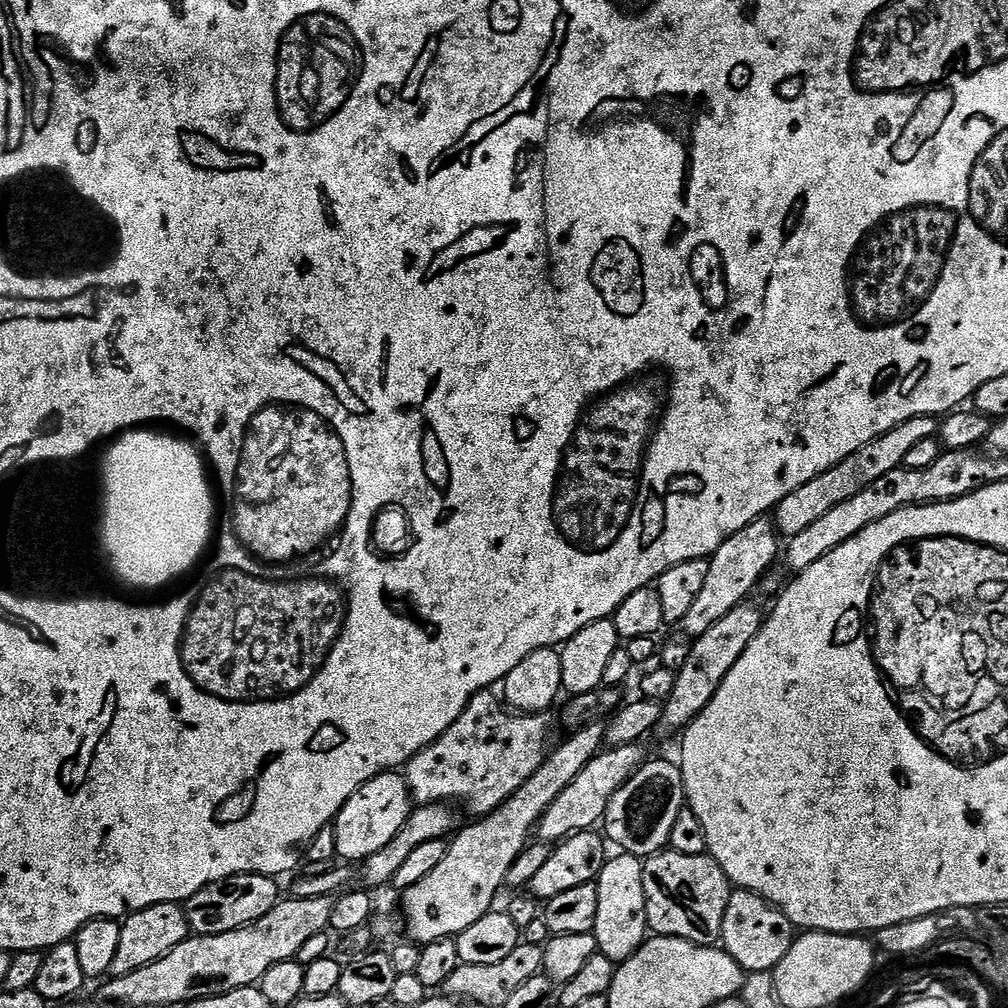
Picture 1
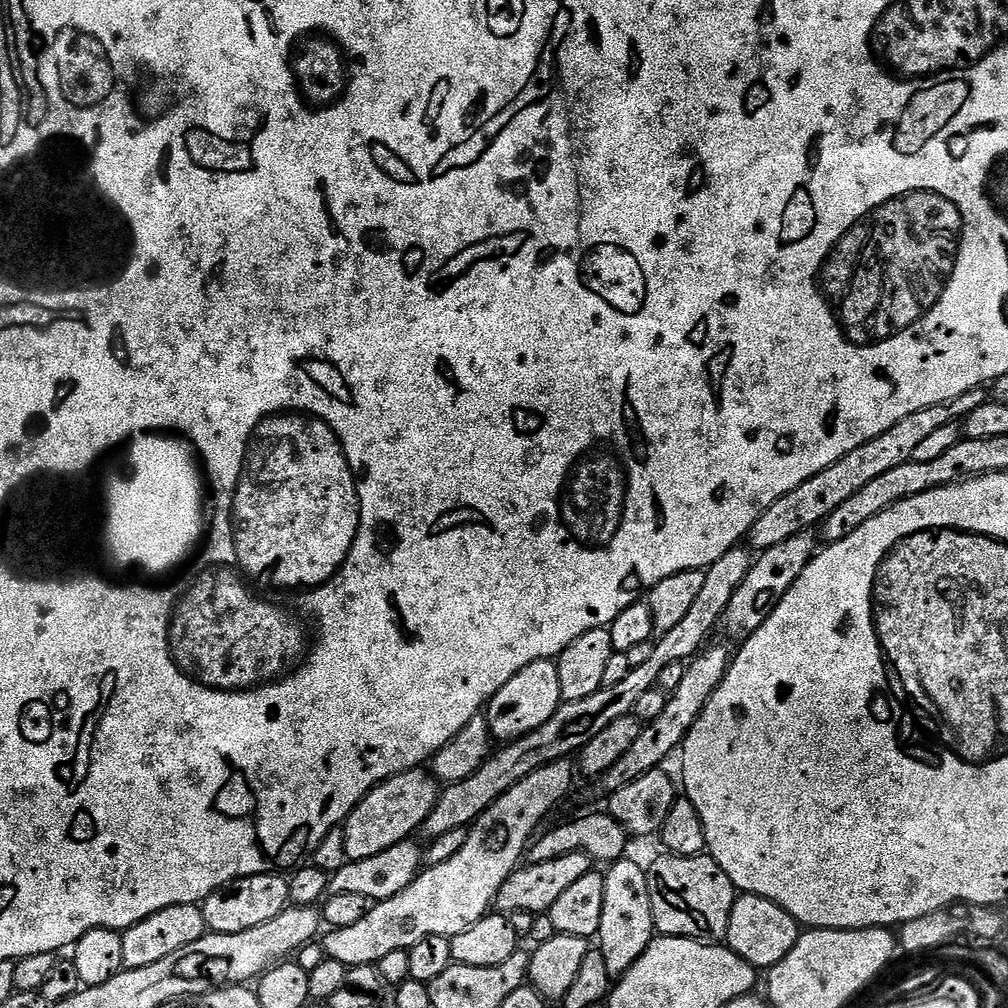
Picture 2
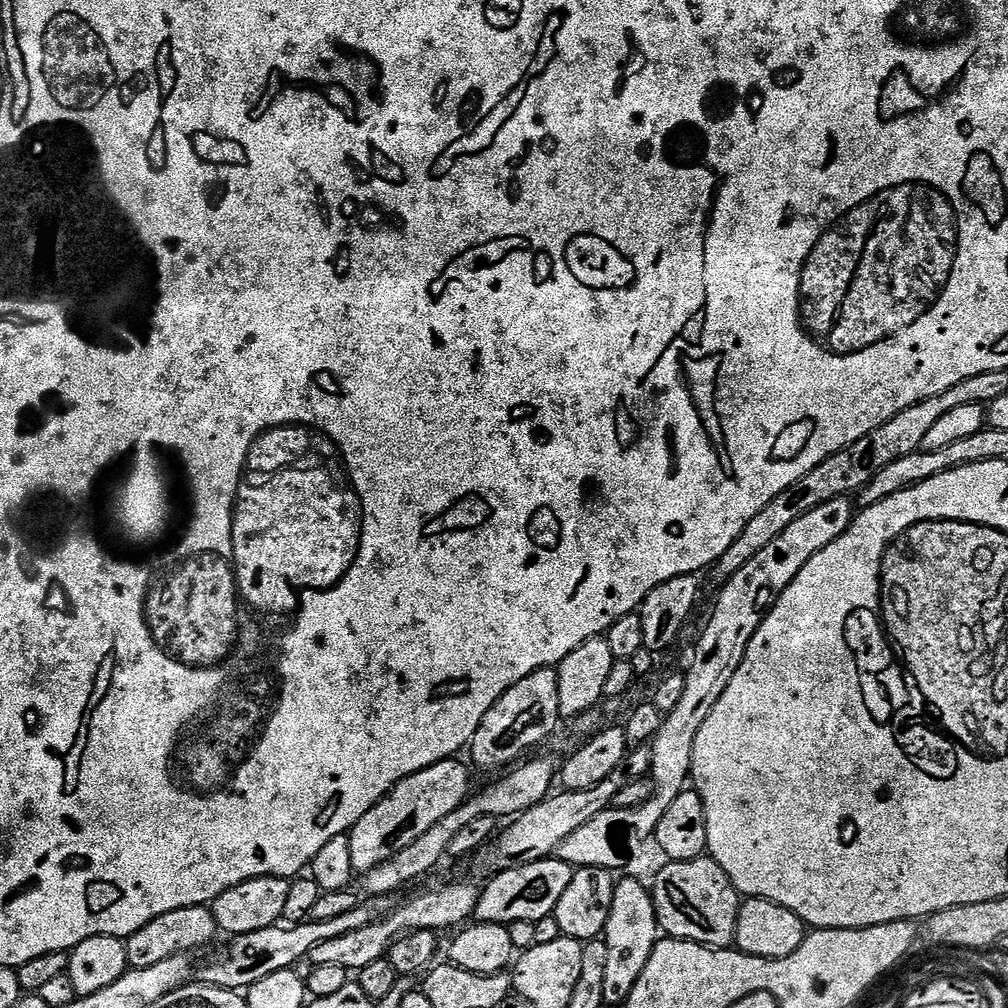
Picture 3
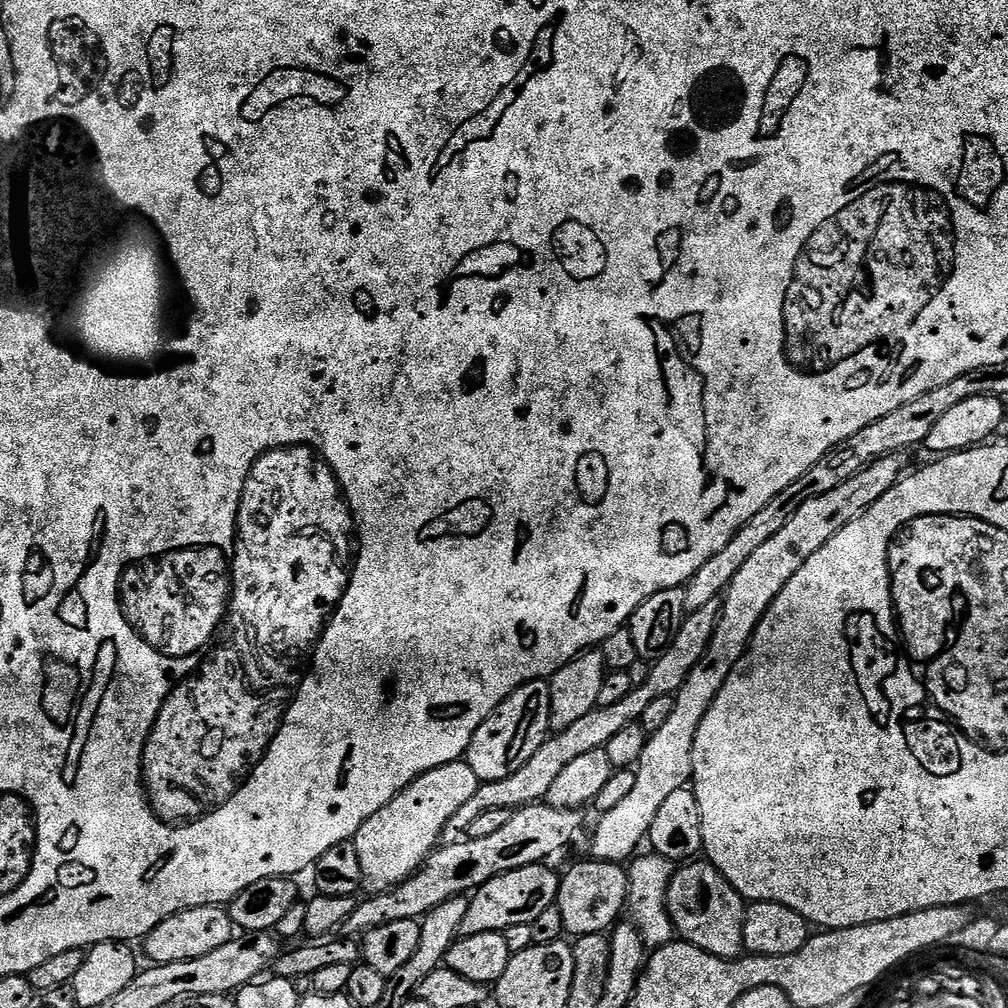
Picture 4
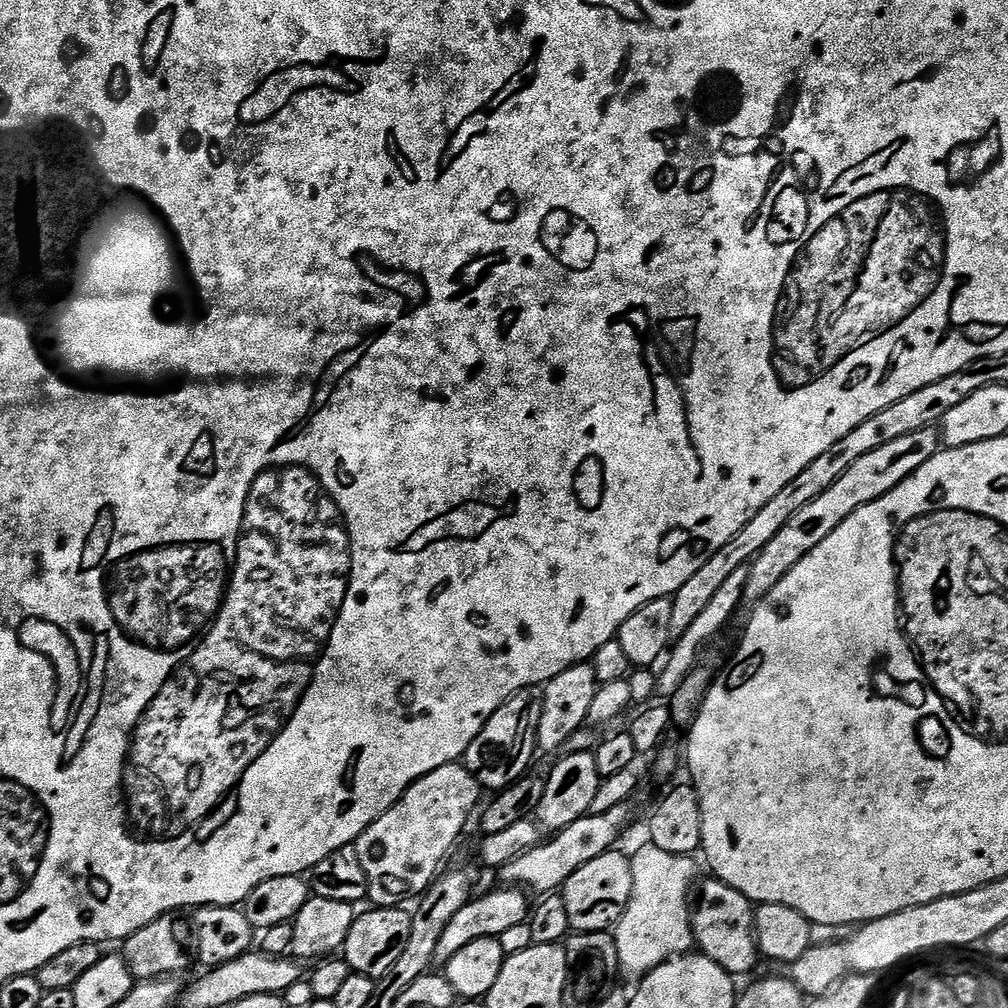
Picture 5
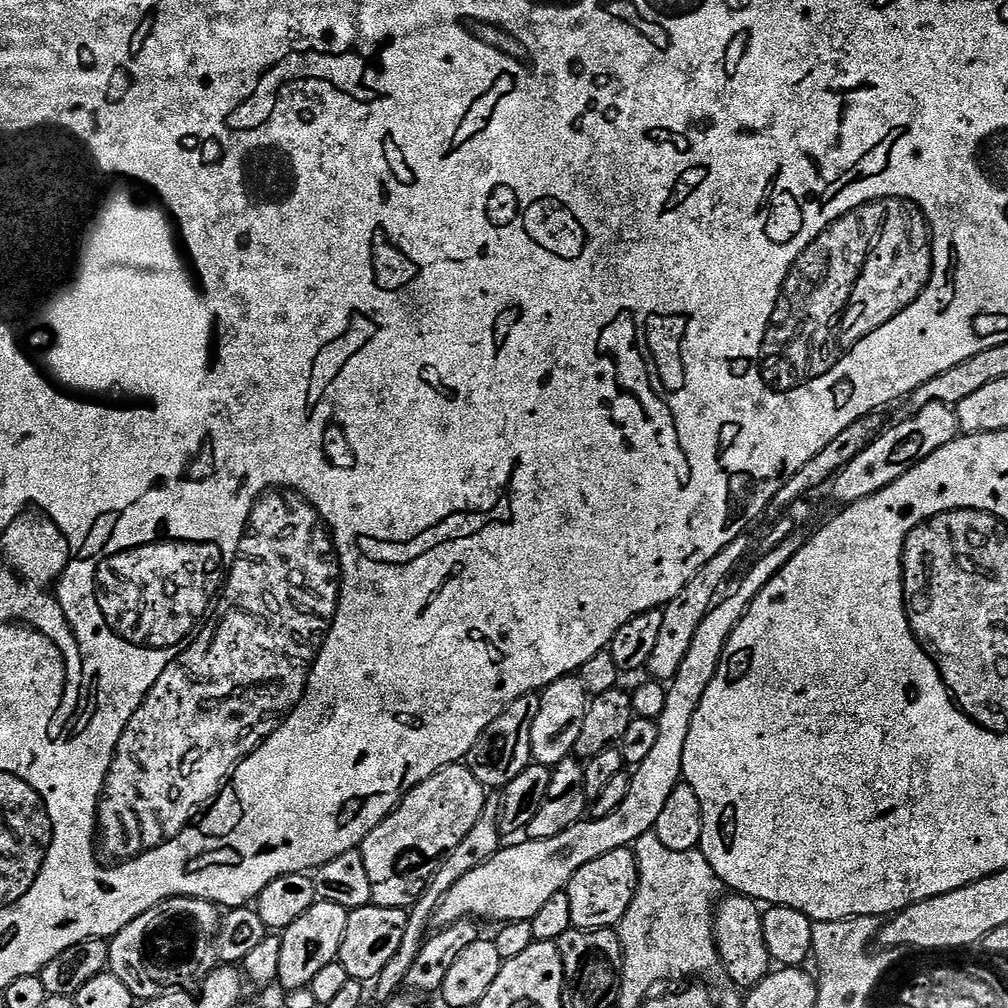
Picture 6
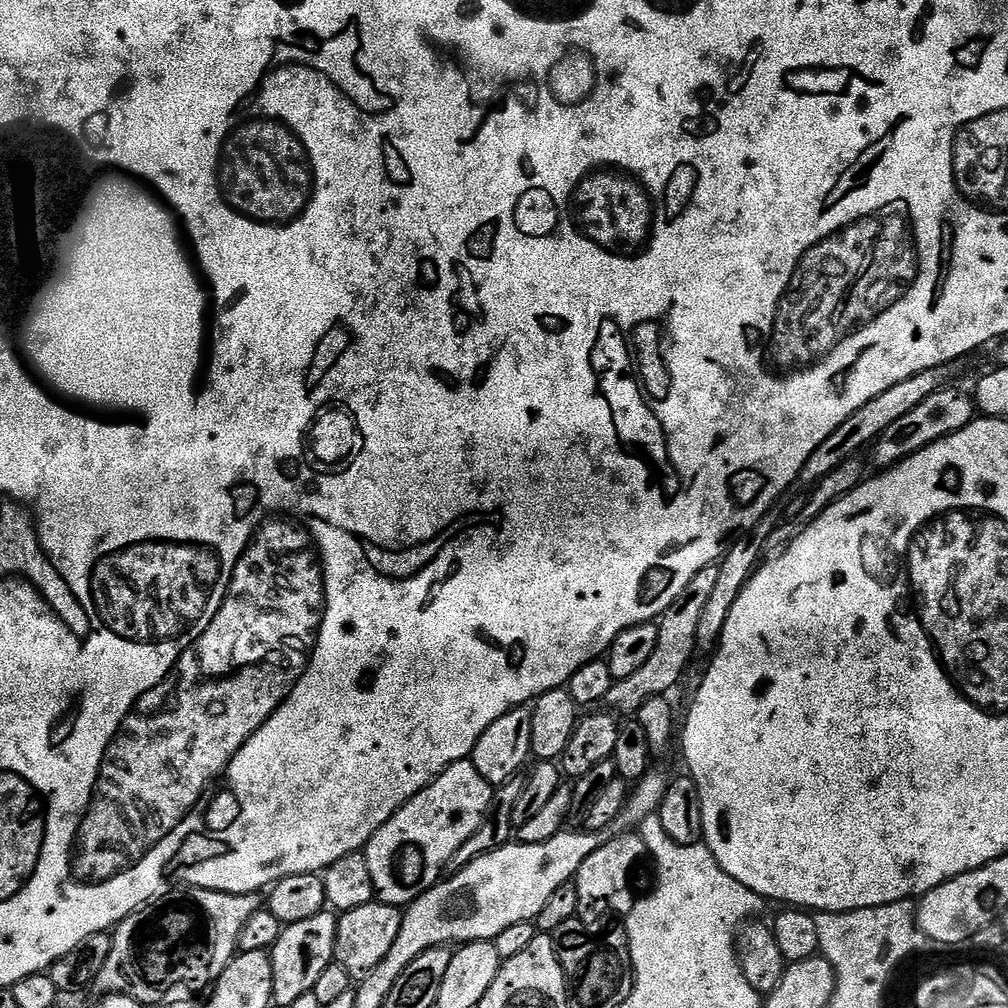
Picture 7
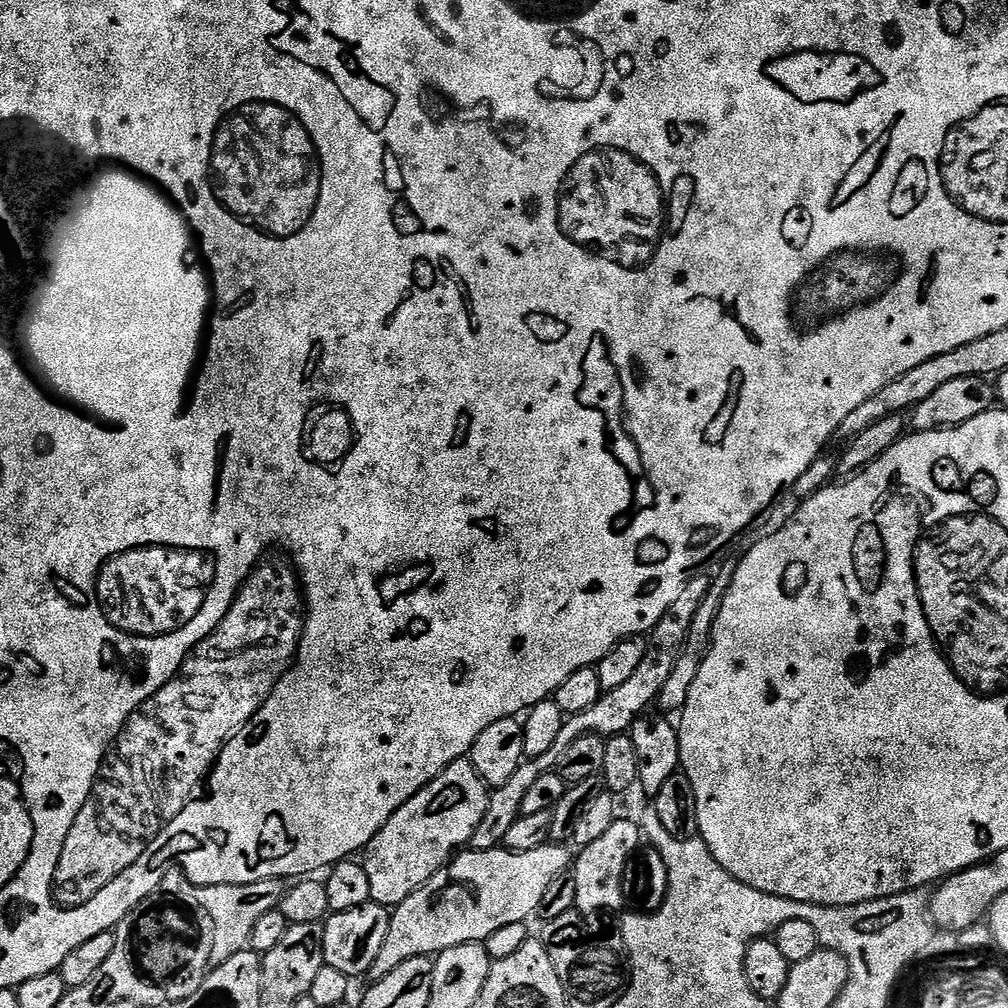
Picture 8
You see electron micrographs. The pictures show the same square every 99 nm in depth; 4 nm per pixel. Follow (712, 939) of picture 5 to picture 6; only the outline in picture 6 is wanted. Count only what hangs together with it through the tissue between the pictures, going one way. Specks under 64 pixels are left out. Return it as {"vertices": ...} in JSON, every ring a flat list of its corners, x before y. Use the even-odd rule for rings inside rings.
{"vertices":[[728,894,716,905,713,918,713,938,716,940,719,967,733,980,740,990,750,990,773,971,774,961,766,950,766,938,762,935,762,908,748,896]]}

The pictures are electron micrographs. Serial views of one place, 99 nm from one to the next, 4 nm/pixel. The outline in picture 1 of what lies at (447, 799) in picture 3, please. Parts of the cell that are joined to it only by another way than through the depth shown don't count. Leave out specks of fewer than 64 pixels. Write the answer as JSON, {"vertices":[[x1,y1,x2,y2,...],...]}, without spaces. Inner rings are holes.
{"vertices":[[399,771,383,772,370,782,366,782,342,806,342,810,336,816,334,827,336,829,336,854,341,861,363,862,370,858,370,854,378,854,398,830,408,821,412,813,414,801,412,792,408,789,408,781],[344,859,344,860,343,860]]}

